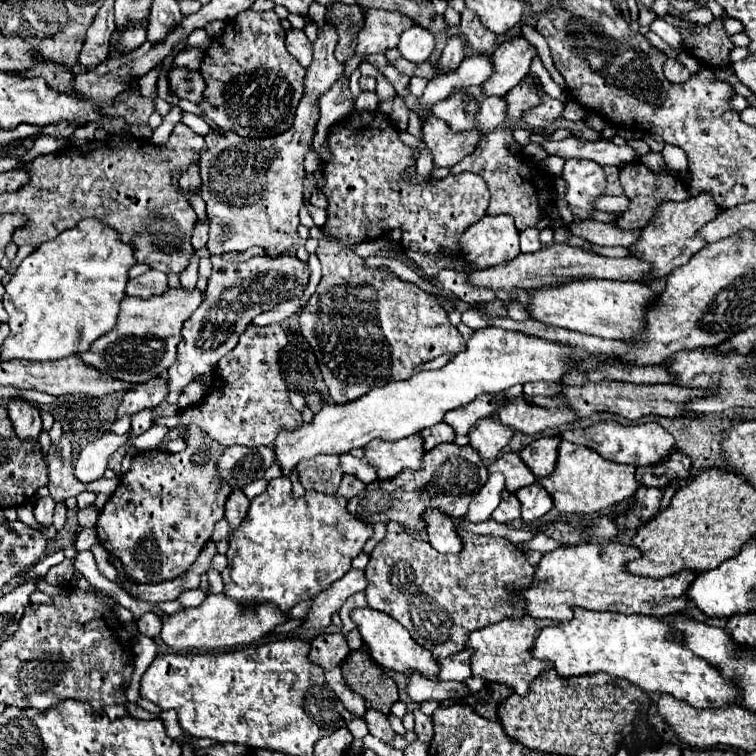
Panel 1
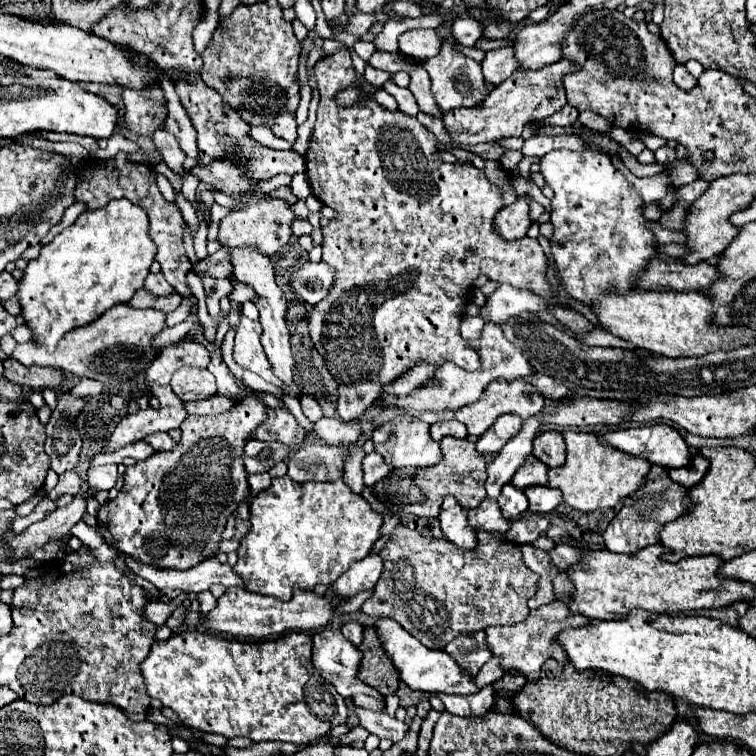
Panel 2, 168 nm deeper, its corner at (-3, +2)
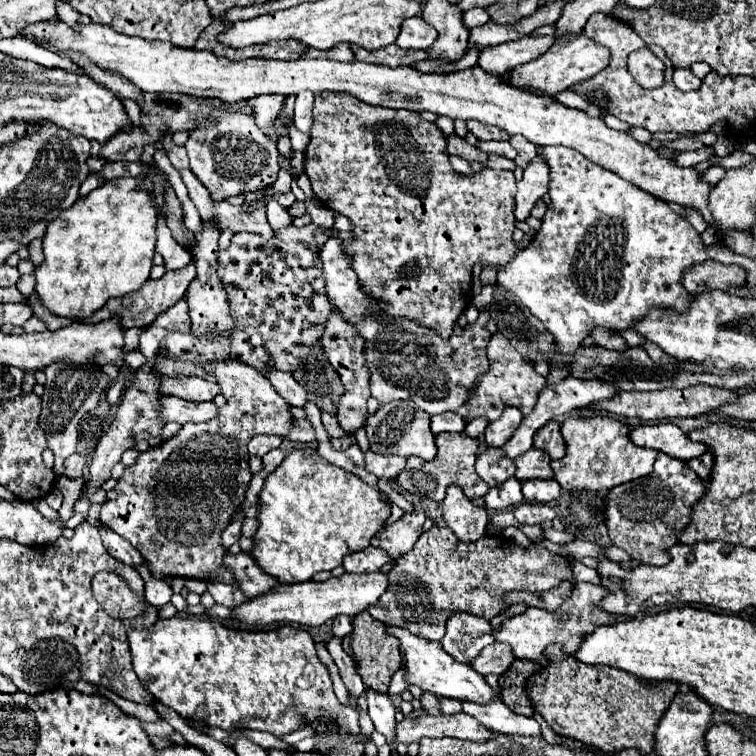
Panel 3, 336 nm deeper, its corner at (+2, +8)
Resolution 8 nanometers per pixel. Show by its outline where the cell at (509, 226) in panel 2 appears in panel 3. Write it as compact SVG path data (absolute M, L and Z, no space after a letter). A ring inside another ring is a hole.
M535 156L529 166L523 172L523 180L517 182L519 194L517 194L517 206L515 206L515 218L525 220L535 206L539 198L547 192L549 186L549 166L543 162L543 156Z

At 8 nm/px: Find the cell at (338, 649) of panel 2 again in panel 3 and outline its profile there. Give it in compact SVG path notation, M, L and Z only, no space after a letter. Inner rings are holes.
M367 690L367 702L369 702L369 716L375 724L375 730L381 732L387 738L387 744L391 746L391 752L397 752L395 742L395 706L387 694L377 694L373 690Z

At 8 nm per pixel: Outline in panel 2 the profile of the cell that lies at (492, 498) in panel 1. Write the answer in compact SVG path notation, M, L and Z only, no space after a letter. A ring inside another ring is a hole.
M540 414L530 416L524 420L522 430L518 436L514 436L494 458L494 462L488 466L488 480L486 480L486 494L490 498L498 498L502 492L502 486L508 484L514 476L514 472L522 466L524 456L532 452L532 440L536 438L540 430Z

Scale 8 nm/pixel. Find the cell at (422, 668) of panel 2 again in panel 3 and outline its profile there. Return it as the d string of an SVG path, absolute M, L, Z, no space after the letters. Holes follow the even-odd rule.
M389 626L387 632L397 636L399 642L401 642L403 670L405 670L405 676L407 676L409 684L415 684L421 690L433 692L441 698L453 698L453 700L459 700L459 702L489 704L491 700L499 698L499 692L495 692L491 686L487 686L483 676L479 676L469 664L455 662L455 658L451 658L443 650L443 646L439 646L439 642L427 642L425 638L411 636L411 632L407 632L403 628L395 628L395 626Z

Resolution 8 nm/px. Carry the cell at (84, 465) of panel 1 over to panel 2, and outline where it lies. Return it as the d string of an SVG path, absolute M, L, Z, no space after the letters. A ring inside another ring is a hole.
M152 383L152 393L160 394L160 410L138 410L132 416L124 416L114 432L106 438L106 442L100 446L98 454L112 454L118 452L120 448L146 438L148 434L154 432L168 432L172 428L178 428L184 418L186 418L186 410L182 400L172 392L170 385L160 386Z

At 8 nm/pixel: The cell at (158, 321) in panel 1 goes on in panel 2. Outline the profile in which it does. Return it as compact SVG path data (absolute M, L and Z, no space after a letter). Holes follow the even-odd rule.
M116 304L92 324L86 324L86 326L74 328L74 332L68 332L58 342L54 356L52 352L48 354L44 346L24 342L16 346L12 358L16 358L24 366L52 366L80 378L92 378L104 384L116 384L116 382L120 384L132 378L142 378L142 374L148 370L148 364L152 364L152 360L160 356L160 350L154 350L152 340L164 328L166 328L164 312L158 312L152 308L136 310L130 304Z

